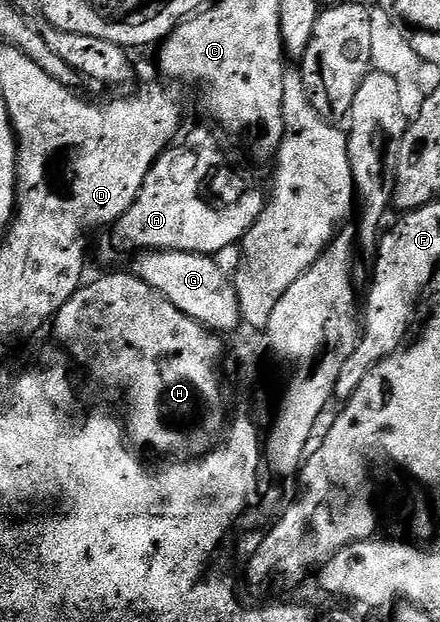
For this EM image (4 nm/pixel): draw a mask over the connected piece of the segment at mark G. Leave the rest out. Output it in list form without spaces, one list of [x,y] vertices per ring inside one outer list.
[[[142,251],[141,256],[131,265],[134,276],[139,277],[147,286],[159,290],[171,306],[183,310],[192,320],[197,320],[214,334],[228,332],[233,334],[242,324],[240,304],[232,279],[220,268],[214,257],[190,252],[150,252]]]

